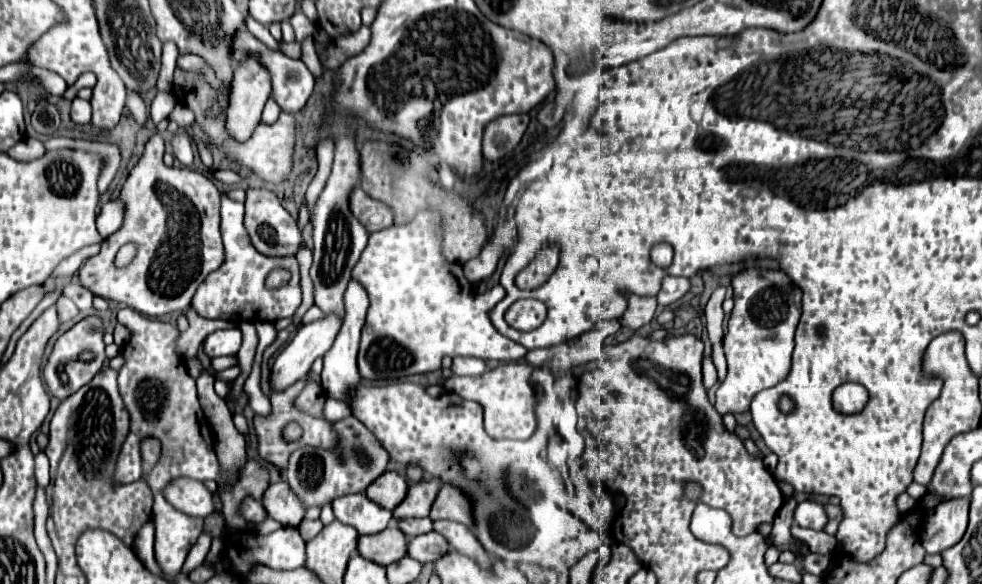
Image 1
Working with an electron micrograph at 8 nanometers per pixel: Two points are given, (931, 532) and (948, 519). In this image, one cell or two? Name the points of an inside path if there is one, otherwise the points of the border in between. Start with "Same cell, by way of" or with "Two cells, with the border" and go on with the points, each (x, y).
Same cell, by way of (939, 522)

